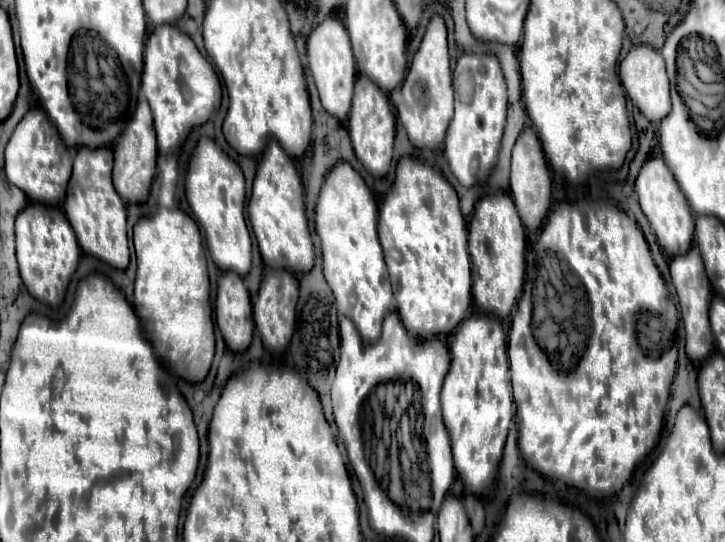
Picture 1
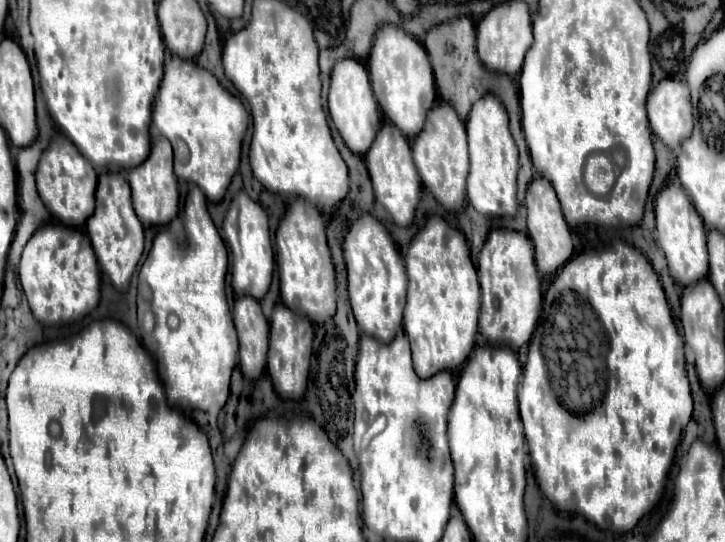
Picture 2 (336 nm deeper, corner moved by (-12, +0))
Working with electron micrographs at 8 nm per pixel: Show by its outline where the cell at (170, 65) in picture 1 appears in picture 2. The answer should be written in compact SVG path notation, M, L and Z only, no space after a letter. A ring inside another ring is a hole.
M170 56L164 64L164 78L154 100L152 122L172 144L176 176L198 184L212 202L222 200L240 166L242 138L248 128L244 104L232 96L212 72L194 60Z

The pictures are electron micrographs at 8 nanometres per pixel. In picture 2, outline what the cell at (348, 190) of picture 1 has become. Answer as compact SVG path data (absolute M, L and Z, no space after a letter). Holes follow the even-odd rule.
M364 212L348 230L344 238L344 260L348 270L348 298L360 330L380 342L390 342L402 324L402 310L406 300L406 272L404 260L386 230L370 212Z

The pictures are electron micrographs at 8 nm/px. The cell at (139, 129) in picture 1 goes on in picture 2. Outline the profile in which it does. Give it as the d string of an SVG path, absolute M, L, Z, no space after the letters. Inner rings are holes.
M152 134L150 154L128 174L132 186L132 204L136 216L148 226L166 226L178 214L178 182L172 172L172 148L166 138Z

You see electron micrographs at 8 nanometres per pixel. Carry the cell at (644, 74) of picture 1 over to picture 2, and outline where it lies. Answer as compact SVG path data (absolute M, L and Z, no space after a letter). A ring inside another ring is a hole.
M660 80L648 94L648 120L652 132L668 146L676 148L692 132L690 90L680 80Z

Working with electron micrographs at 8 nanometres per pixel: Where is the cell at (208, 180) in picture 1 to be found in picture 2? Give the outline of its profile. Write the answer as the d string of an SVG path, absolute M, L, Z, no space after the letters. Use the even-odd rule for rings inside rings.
M240 190L230 202L230 208L224 216L222 230L224 230L224 236L232 250L232 288L234 288L234 292L248 294L248 296L254 296L256 300L262 300L262 296L266 294L266 290L272 282L272 272L274 272L274 252L272 252L266 212L244 190Z

